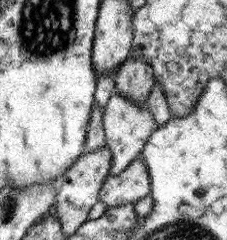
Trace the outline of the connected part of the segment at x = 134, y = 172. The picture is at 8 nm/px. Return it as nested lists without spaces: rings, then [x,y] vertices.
[[[136,159],[119,175],[110,175],[102,185],[101,201],[107,209],[121,204],[135,204],[150,194],[152,181],[150,171],[142,159]]]

